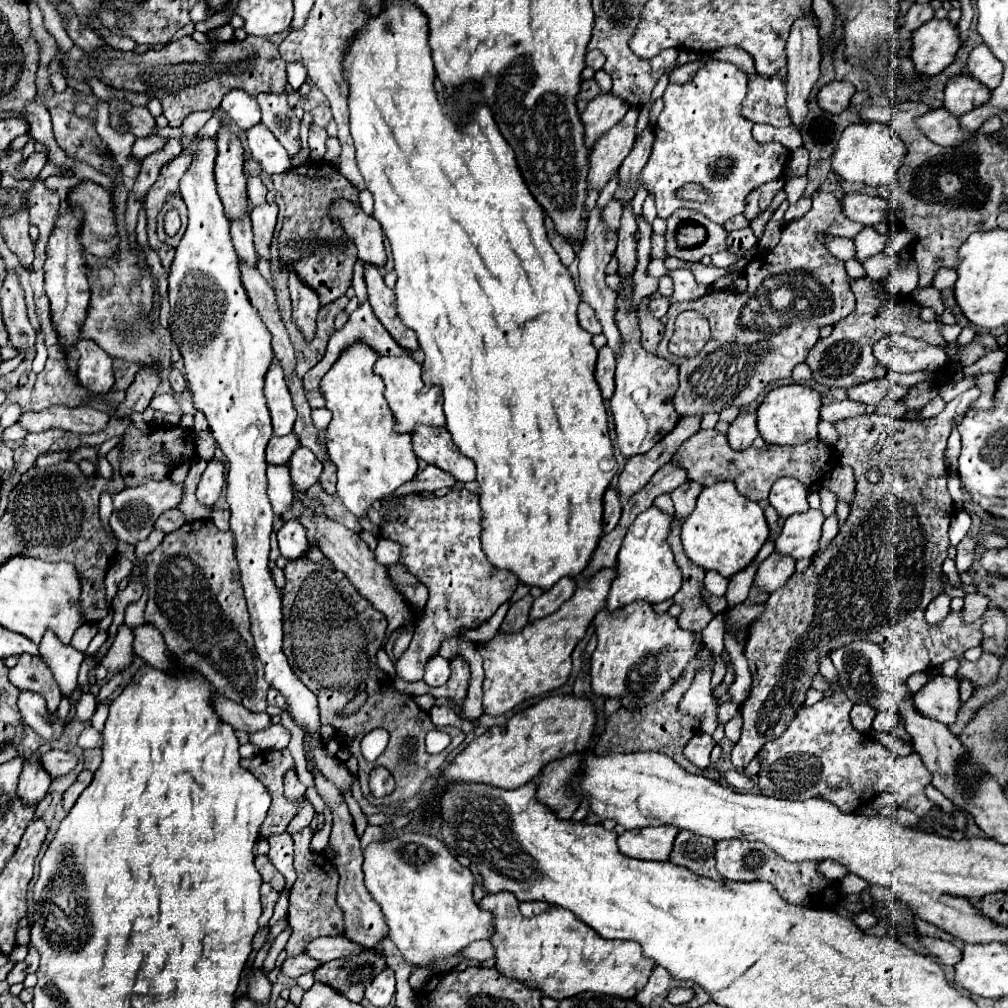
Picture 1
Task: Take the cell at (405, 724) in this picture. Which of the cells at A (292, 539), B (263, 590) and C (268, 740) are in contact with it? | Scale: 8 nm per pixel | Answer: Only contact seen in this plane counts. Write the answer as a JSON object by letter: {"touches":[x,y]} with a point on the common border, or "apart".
{"A":{"touches":[297,558]},"B":{"touches":[291,665]},"C":"apart"}

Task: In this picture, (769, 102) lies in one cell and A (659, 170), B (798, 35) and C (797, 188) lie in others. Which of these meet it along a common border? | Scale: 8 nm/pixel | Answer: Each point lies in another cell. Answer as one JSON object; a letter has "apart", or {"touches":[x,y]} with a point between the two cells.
{"A":{"touches":[743,102]},"B":{"touches":[785,102]},"C":"apart"}

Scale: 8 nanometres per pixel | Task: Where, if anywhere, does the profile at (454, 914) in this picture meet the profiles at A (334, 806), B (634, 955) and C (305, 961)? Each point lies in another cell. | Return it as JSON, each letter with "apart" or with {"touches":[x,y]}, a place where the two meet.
{"A":{"touches":[371,894]},"B":{"touches":[493,915]},"C":"apart"}

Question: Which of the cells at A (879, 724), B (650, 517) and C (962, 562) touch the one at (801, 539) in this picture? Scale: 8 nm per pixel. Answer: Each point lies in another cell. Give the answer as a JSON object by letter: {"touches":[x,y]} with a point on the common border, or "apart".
{"A":"apart","B":"apart","C":"apart"}

